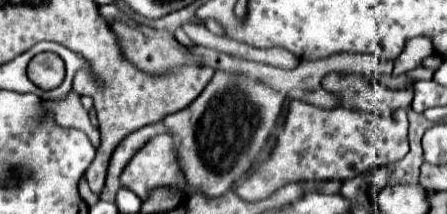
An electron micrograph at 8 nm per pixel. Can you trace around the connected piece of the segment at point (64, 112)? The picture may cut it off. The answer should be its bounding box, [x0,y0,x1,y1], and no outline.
[47,94,99,148]

